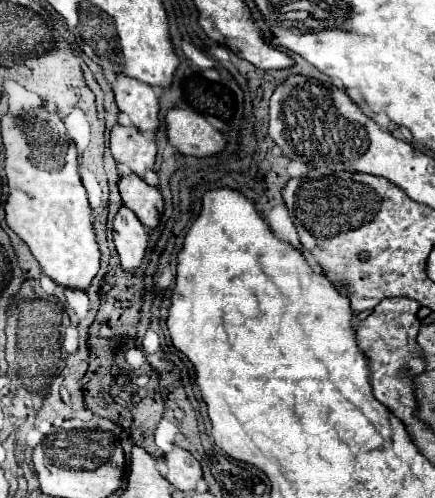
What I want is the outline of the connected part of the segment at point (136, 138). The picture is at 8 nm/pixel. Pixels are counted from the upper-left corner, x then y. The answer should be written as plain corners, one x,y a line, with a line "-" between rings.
115,123
109,133
109,149
121,171
143,175
155,165
155,141
137,127

